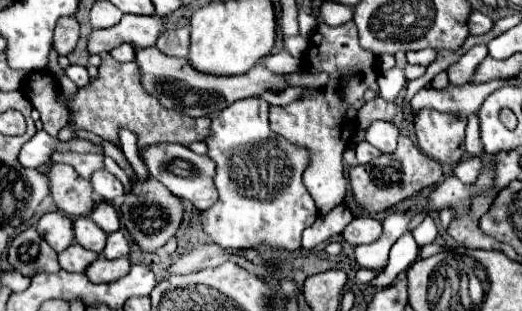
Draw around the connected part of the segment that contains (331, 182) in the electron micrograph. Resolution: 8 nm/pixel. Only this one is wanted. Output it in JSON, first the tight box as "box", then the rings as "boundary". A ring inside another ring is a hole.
{"box":[270,22,378,214],"boundary":[[[346,22],[342,26],[330,28],[320,24],[310,38],[310,48],[306,52],[306,62],[310,70],[326,70],[330,74],[330,82],[324,88],[318,88],[314,96],[304,96],[288,106],[272,106],[270,108],[270,128],[284,136],[292,146],[306,148],[310,152],[310,162],[302,174],[304,184],[314,198],[318,210],[322,214],[330,212],[338,204],[344,202],[346,194],[346,178],[342,166],[342,152],[346,150],[350,136],[356,130],[356,114],[362,108],[362,94],[372,88],[378,90],[378,62],[376,58],[362,50],[358,44],[358,32],[354,22]]]}

